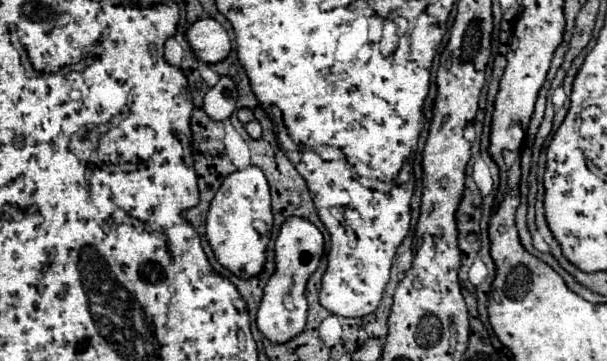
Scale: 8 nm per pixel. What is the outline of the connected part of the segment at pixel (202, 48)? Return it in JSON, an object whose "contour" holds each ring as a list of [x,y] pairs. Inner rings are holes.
{"contour":[[[199,18],[191,24],[191,28],[187,28],[185,36],[189,36],[193,54],[205,64],[217,64],[225,60],[231,50],[231,40],[215,18]]]}

